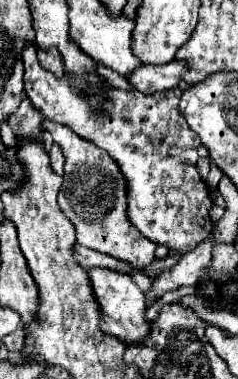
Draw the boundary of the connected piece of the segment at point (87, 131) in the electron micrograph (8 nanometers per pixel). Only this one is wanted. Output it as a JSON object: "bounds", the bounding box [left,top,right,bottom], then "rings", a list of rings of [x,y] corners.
{"bounds":[23,45,213,255],"rings":[[[35,45],[25,47],[23,65],[25,65],[25,95],[31,99],[33,107],[47,119],[73,129],[79,137],[93,141],[99,149],[105,149],[111,155],[111,159],[119,165],[127,183],[127,217],[131,225],[141,231],[143,237],[147,237],[155,245],[167,245],[169,255],[183,255],[193,251],[201,241],[205,241],[211,235],[213,223],[209,219],[209,209],[213,201],[209,197],[207,185],[203,183],[203,179],[195,169],[199,157],[197,155],[199,137],[187,127],[187,121],[179,115],[177,107],[181,91],[177,87],[155,95],[139,95],[139,91],[135,89],[131,91],[115,89],[97,75],[89,75],[83,91],[73,91],[69,85],[69,77],[55,77],[51,71],[39,65]]]}

